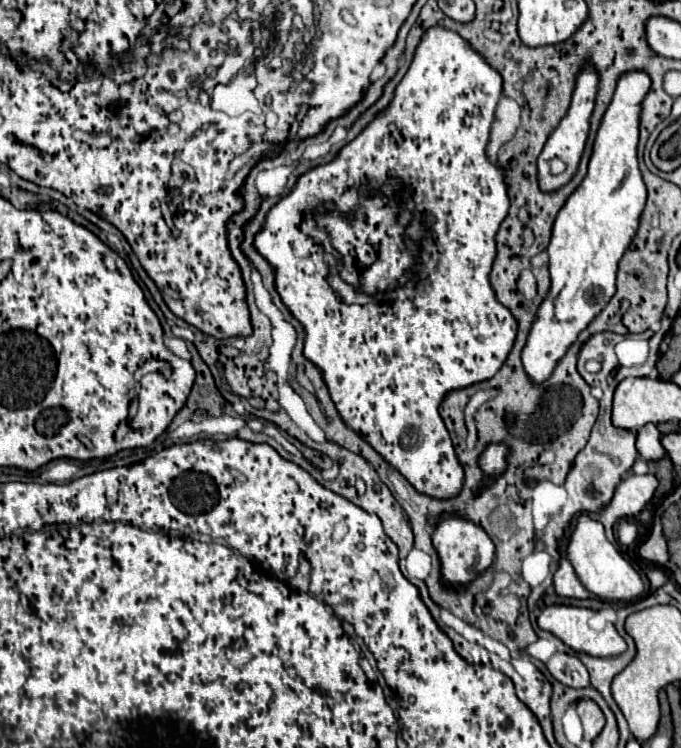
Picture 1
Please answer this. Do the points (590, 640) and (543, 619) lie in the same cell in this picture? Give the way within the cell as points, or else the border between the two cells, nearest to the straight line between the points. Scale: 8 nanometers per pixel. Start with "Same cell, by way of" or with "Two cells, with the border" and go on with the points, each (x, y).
Same cell, by way of (568, 627)

